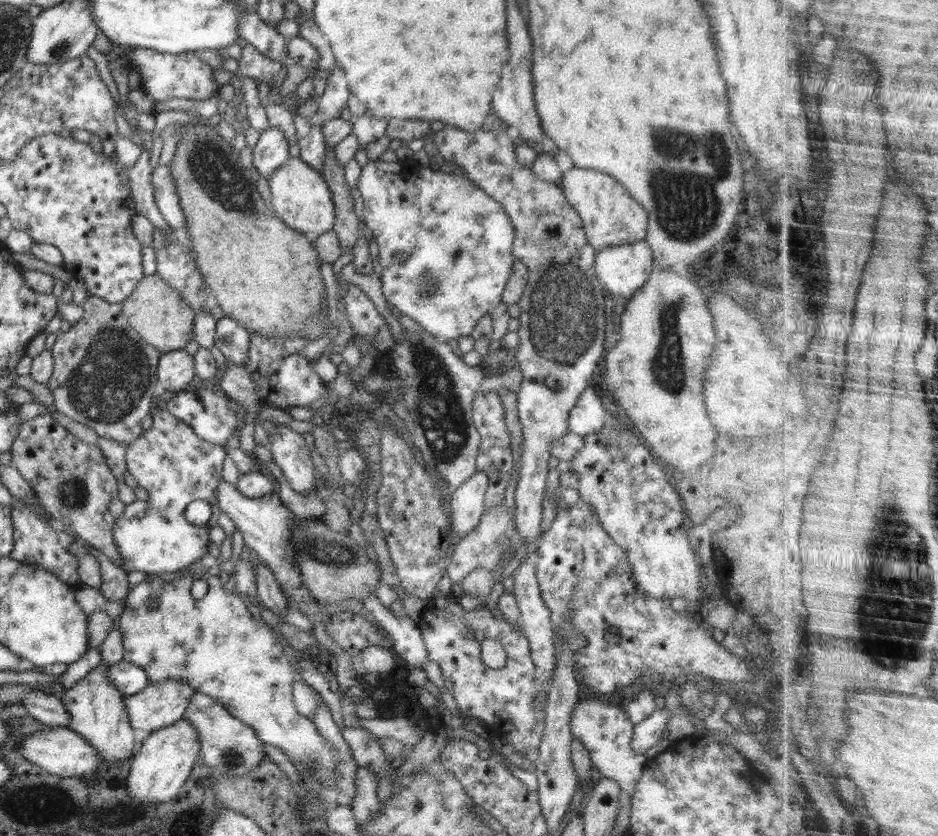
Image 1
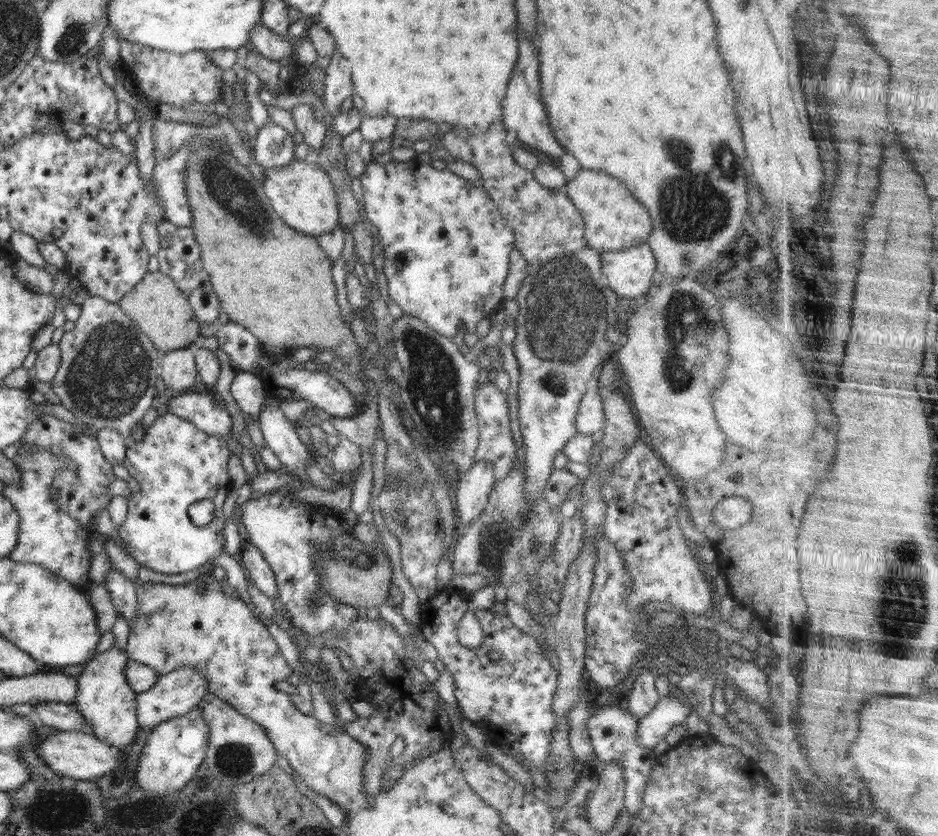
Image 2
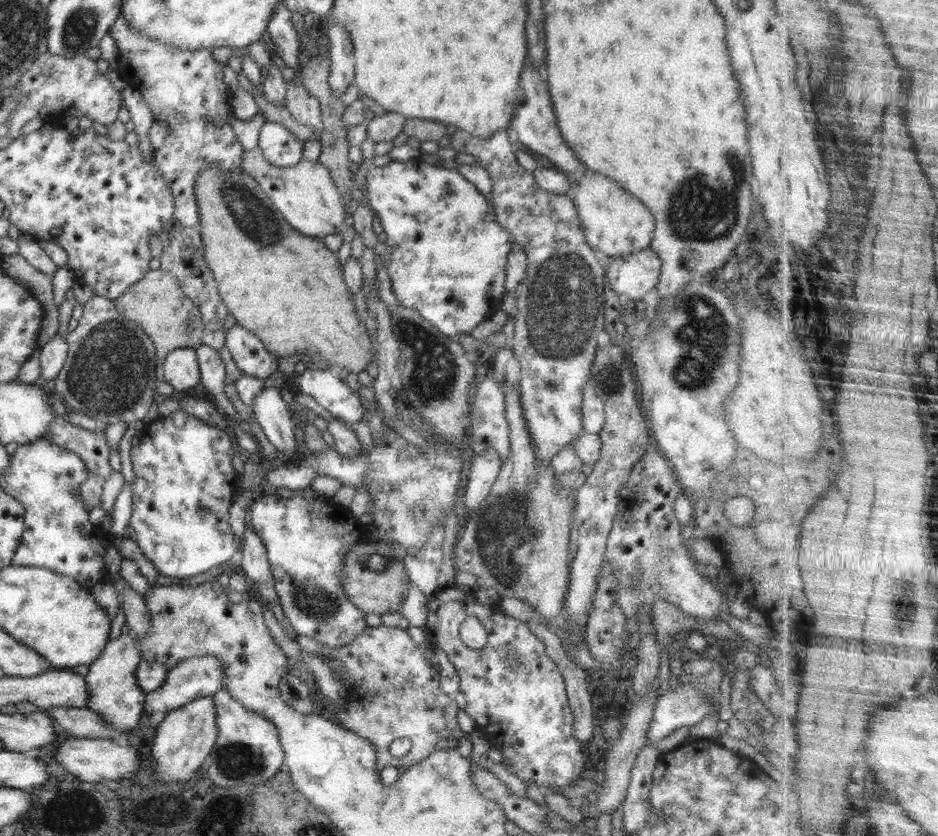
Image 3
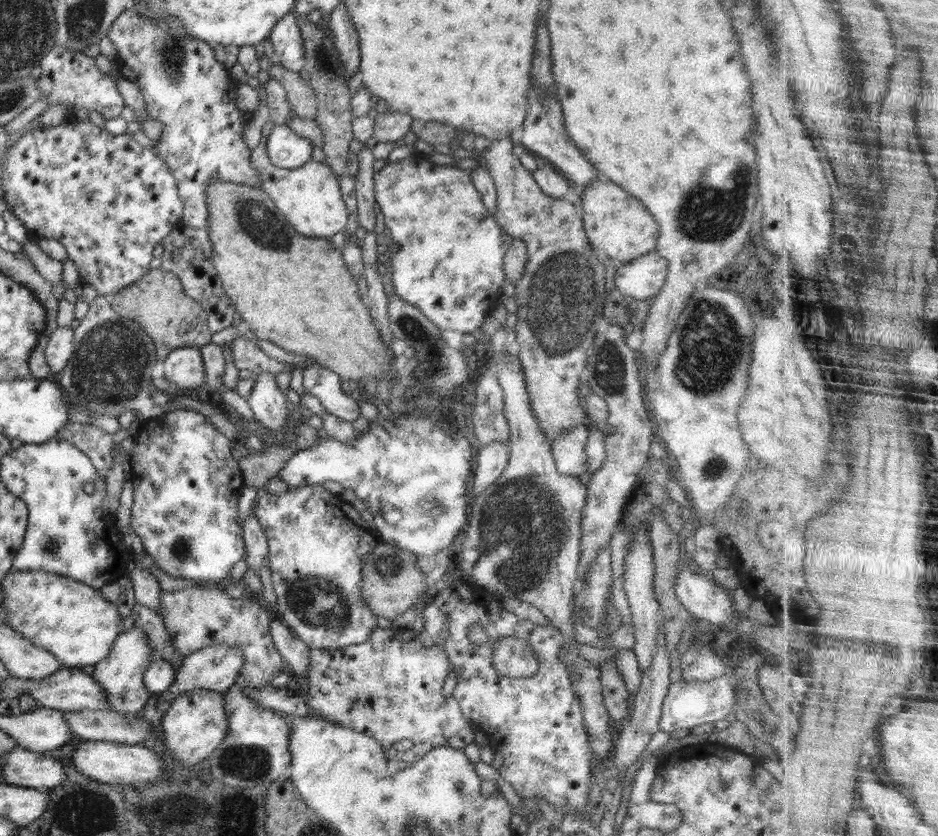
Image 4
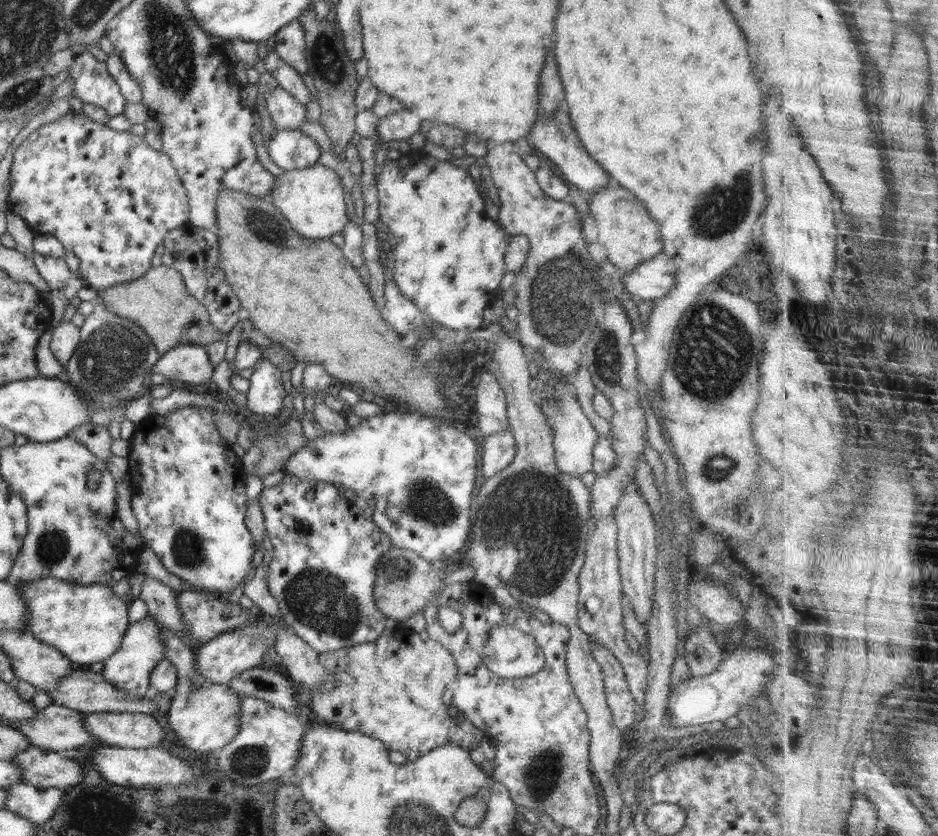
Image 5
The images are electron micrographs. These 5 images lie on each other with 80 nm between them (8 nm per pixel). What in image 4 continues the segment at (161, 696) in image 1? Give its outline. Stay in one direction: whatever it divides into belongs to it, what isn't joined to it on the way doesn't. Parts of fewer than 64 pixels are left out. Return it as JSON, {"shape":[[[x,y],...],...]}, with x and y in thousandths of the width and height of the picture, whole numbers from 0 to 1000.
{"shape":[[[229,770],[220,773],[217,778],[211,778],[194,789],[194,795],[187,800],[186,816],[178,823],[179,829],[176,837],[182,841],[187,835],[195,833],[199,825],[209,825],[219,823],[230,828],[240,828],[248,823],[252,807],[255,805],[257,797],[260,795],[260,782],[256,779],[256,773],[248,770]]]}

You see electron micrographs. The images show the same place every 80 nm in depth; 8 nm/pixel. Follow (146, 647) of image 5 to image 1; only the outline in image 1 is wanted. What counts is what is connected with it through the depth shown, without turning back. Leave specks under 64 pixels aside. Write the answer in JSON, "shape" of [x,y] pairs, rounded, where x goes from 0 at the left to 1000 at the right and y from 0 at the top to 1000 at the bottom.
{"shape":[[[107,792],[92,811],[84,813],[64,835],[68,847],[74,852],[74,872],[91,883],[106,901],[113,917],[115,911],[132,911],[145,900],[143,871],[134,852],[134,830],[128,828],[114,809],[118,797]]]}

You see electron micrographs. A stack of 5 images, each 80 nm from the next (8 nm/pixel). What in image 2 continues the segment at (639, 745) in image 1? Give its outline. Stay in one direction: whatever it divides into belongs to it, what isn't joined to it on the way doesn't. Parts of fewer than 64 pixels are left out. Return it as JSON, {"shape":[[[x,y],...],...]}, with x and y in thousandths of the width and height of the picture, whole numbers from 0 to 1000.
{"shape":[[[720,833],[703,836],[700,843],[679,864],[679,886],[687,895],[697,895],[704,885],[711,882],[712,874],[720,866],[729,865],[739,846],[727,841]]]}

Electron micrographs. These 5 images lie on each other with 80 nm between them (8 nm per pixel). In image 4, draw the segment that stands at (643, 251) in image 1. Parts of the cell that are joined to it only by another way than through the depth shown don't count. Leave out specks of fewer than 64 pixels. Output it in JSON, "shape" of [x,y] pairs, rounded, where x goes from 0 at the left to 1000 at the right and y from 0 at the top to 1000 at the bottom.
{"shape":[[[698,299],[657,318],[656,343],[678,359],[694,359],[711,336],[711,311]]]}

